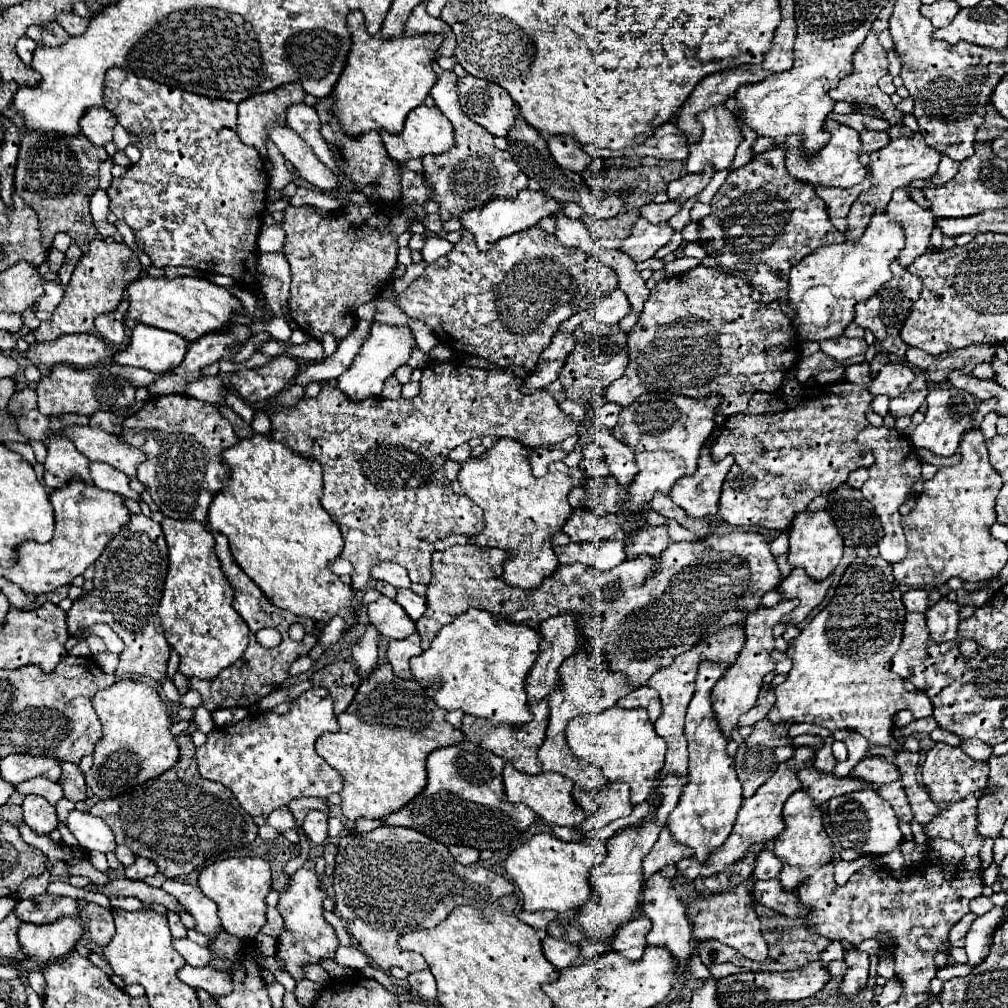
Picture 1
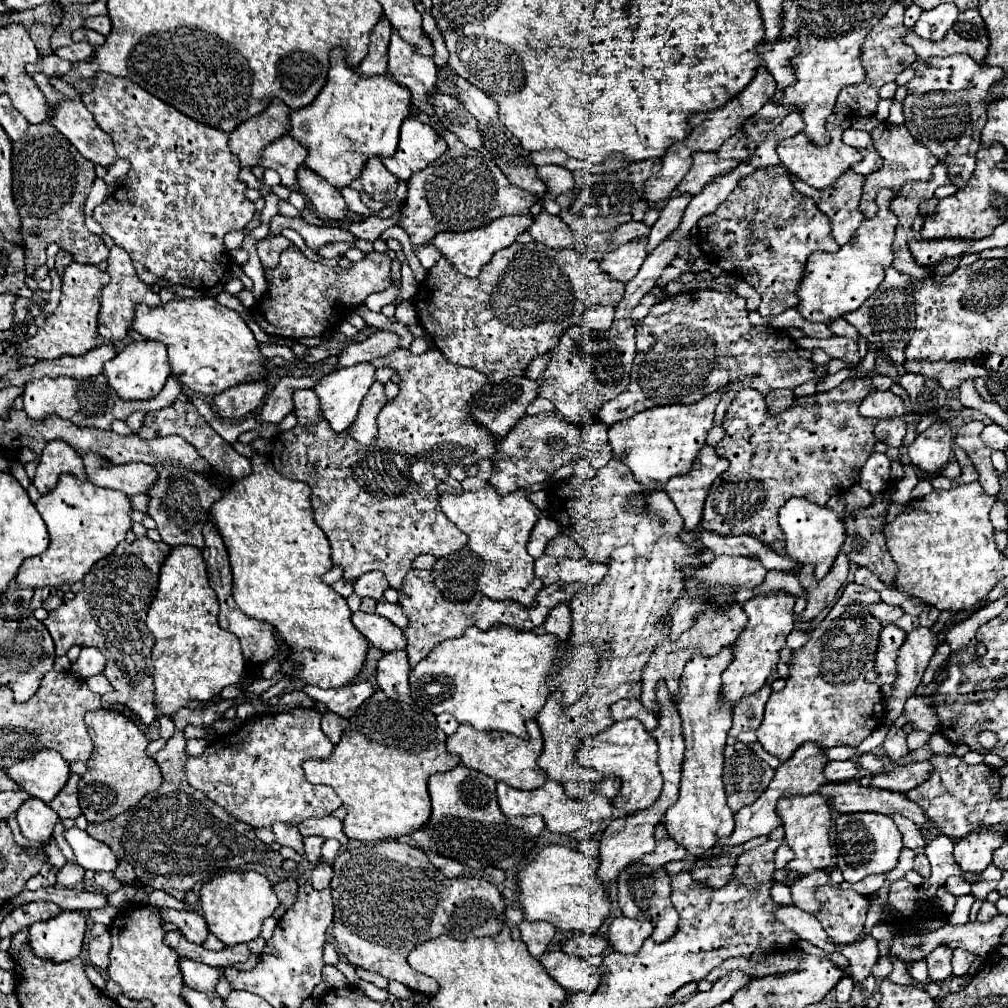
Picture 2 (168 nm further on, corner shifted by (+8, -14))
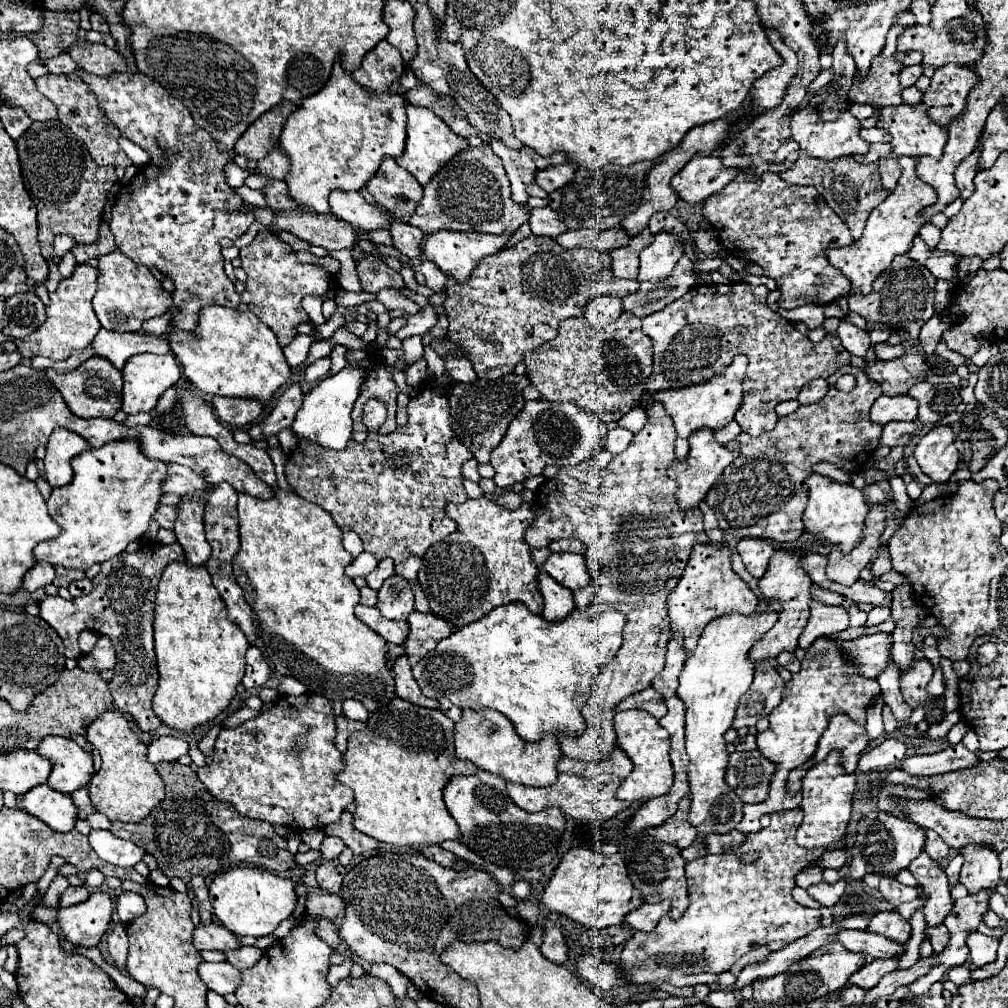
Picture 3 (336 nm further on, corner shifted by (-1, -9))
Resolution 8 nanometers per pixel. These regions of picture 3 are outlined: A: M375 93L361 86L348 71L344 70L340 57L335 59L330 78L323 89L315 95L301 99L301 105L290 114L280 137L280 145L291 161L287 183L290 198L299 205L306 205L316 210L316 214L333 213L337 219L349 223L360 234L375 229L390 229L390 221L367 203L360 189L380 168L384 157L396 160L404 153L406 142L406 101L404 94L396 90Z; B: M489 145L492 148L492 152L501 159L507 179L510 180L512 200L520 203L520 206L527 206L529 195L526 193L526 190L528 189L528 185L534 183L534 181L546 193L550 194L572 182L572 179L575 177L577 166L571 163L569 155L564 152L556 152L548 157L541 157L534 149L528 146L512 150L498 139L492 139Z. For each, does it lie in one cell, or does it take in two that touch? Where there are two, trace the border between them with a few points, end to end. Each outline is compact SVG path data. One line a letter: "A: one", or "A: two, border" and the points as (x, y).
A: two, border (358, 192), (335, 188), (328, 195), (328, 206), (331, 211)
B: two, border (570, 162), (542, 168), (534, 176), (535, 180)

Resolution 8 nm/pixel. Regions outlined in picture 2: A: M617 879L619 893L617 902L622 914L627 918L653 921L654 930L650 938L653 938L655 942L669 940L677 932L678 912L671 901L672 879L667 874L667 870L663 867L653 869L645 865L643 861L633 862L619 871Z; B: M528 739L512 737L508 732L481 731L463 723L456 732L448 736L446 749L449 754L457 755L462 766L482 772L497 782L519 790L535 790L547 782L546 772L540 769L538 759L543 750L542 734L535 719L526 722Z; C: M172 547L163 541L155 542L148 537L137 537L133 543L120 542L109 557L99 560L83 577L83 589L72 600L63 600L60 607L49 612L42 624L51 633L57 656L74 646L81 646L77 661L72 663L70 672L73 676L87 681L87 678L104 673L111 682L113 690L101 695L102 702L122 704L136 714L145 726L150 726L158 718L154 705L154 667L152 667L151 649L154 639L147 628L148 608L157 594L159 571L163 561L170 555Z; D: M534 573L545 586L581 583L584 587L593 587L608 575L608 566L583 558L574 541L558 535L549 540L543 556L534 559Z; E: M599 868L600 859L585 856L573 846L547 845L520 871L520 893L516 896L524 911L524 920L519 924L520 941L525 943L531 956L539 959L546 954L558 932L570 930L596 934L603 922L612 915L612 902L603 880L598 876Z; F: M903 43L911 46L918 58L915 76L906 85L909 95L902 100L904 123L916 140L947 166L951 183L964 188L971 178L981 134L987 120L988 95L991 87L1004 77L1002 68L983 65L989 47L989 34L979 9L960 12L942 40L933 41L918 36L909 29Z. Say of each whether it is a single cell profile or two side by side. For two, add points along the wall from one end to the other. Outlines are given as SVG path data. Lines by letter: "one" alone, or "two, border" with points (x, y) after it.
A: one
B: one
C: two, border (81, 647), (96, 647), (100, 651), (105, 659), (104, 672)
D: two, border (544, 553), (556, 558), (582, 557)
E: two, border (524, 919), (526, 918), (530, 921), (544, 920), (550, 923), (557, 932)
F: two, border (919, 61), (926, 60), (933, 55), (944, 56), (963, 53), (968, 54), (981, 63)

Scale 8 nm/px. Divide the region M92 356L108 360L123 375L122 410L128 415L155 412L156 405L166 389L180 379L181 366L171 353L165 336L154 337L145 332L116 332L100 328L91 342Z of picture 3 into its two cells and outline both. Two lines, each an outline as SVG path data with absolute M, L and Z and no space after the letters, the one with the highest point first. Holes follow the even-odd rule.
M100 328L91 342L92 356L108 360L117 370L121 370L129 359L138 354L153 353L167 355L171 353L165 336L154 337L145 332L116 332Z
M153 353L132 356L121 369L123 375L122 410L128 415L155 412L156 405L166 389L180 379L181 366L174 354L155 355Z

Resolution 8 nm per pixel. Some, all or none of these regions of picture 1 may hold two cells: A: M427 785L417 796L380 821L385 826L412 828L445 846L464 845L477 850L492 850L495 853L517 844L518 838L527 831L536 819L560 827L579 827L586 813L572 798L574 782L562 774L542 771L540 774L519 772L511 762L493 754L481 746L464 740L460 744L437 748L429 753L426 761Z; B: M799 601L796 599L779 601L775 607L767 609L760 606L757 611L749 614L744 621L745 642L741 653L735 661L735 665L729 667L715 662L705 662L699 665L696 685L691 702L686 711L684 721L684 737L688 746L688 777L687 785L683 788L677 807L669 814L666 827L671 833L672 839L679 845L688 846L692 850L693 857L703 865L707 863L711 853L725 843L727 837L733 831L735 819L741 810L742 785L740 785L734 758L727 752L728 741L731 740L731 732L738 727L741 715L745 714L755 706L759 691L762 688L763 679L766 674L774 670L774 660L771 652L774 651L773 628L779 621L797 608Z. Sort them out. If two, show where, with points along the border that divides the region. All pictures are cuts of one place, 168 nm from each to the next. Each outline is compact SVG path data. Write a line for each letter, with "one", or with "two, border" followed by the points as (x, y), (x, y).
A: two, border (506, 762), (501, 771), (504, 797), (511, 802), (520, 802), (526, 805), (538, 818)
B: two, border (726, 668), (712, 686), (709, 696), (715, 723), (727, 741)

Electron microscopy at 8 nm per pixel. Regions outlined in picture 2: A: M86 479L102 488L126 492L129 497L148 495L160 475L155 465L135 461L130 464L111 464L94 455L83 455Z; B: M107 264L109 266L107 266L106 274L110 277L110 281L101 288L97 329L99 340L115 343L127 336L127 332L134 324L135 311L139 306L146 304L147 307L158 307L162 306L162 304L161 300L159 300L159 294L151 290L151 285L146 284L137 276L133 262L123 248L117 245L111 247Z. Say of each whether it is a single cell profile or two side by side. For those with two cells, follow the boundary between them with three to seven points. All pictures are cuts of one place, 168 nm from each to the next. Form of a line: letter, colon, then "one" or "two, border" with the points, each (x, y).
A: one
B: one

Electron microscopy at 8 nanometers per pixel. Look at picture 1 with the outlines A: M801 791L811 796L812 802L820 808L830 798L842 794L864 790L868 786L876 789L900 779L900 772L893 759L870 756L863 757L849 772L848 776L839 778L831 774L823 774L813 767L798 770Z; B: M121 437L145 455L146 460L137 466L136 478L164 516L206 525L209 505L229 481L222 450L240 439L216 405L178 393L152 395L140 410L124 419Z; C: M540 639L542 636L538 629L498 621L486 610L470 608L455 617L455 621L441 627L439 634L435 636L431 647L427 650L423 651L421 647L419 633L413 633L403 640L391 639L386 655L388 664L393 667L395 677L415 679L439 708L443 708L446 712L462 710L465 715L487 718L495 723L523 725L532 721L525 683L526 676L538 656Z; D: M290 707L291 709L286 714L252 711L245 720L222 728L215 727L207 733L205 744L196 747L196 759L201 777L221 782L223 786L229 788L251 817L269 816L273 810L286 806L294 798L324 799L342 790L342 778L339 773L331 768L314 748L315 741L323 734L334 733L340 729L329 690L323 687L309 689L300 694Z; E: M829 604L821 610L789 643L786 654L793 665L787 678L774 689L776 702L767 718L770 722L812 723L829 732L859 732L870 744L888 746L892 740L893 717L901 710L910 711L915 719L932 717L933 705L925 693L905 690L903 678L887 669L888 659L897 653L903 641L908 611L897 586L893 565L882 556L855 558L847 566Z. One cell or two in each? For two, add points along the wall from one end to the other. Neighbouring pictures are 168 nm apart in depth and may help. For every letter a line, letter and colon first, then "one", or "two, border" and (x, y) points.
A: two, border (848, 775), (865, 781), (869, 785)
B: one
C: two, border (423, 652), (415, 655), (409, 661), (412, 678)
D: one
E: one

